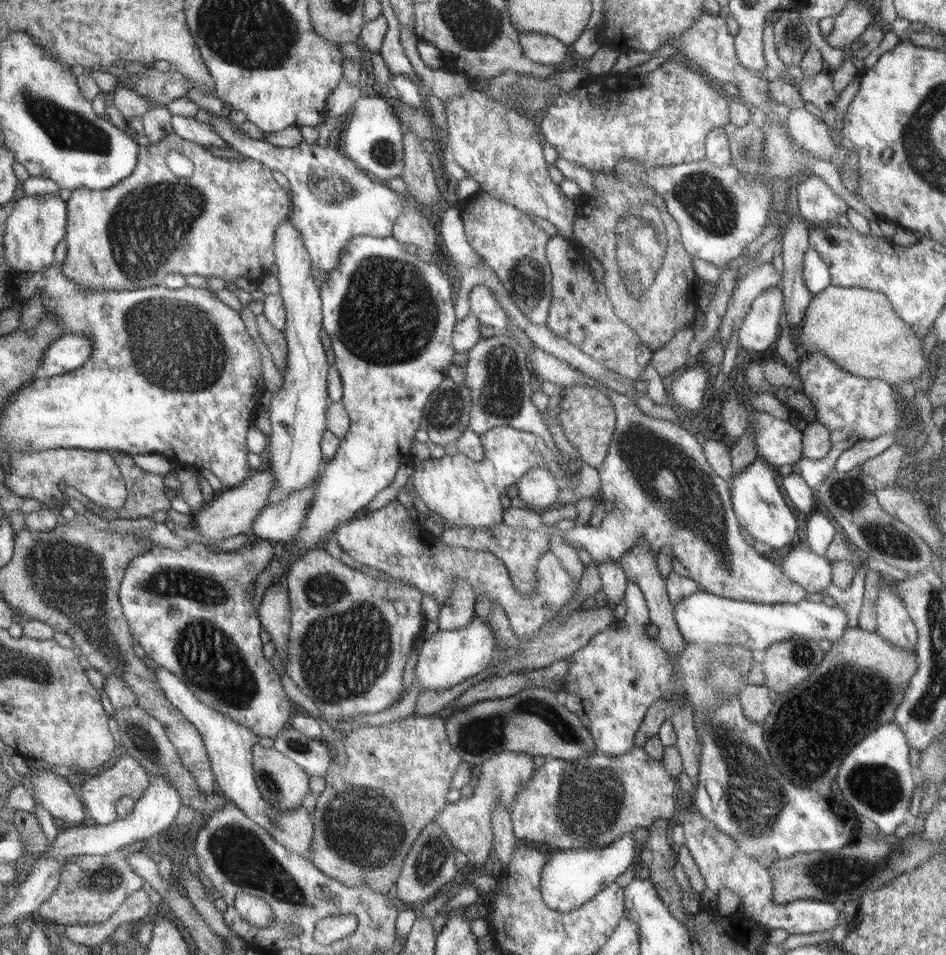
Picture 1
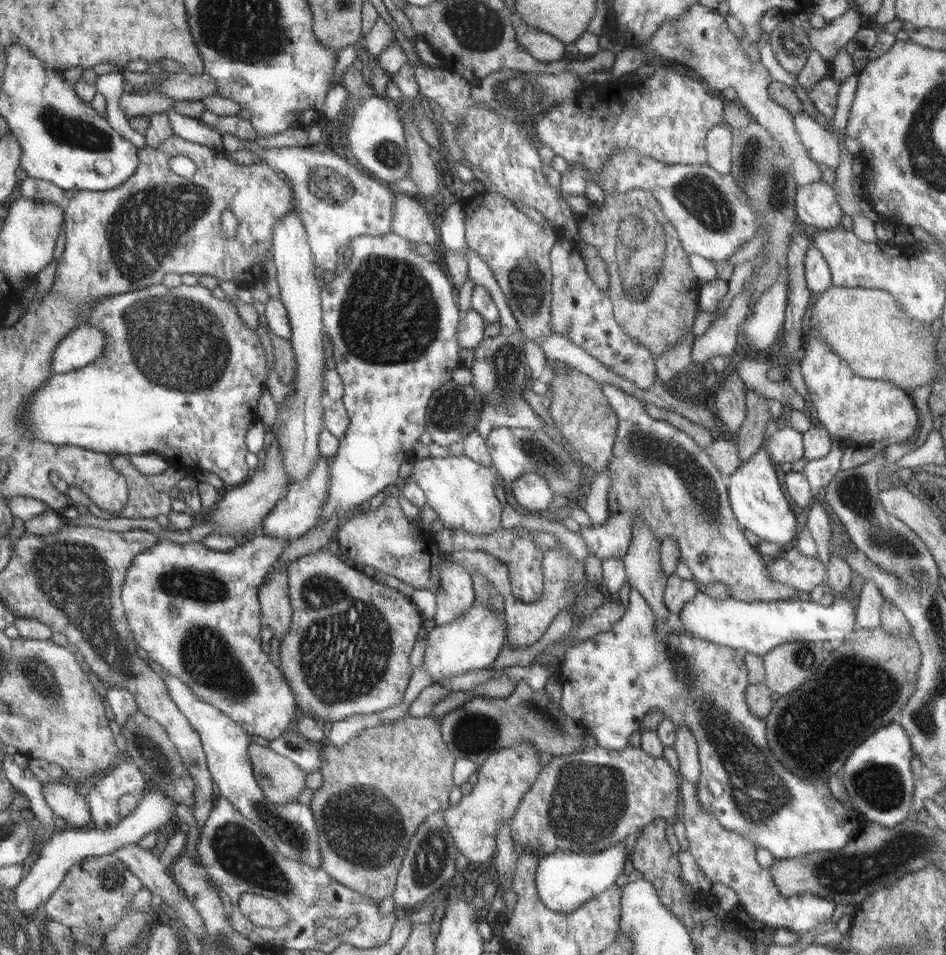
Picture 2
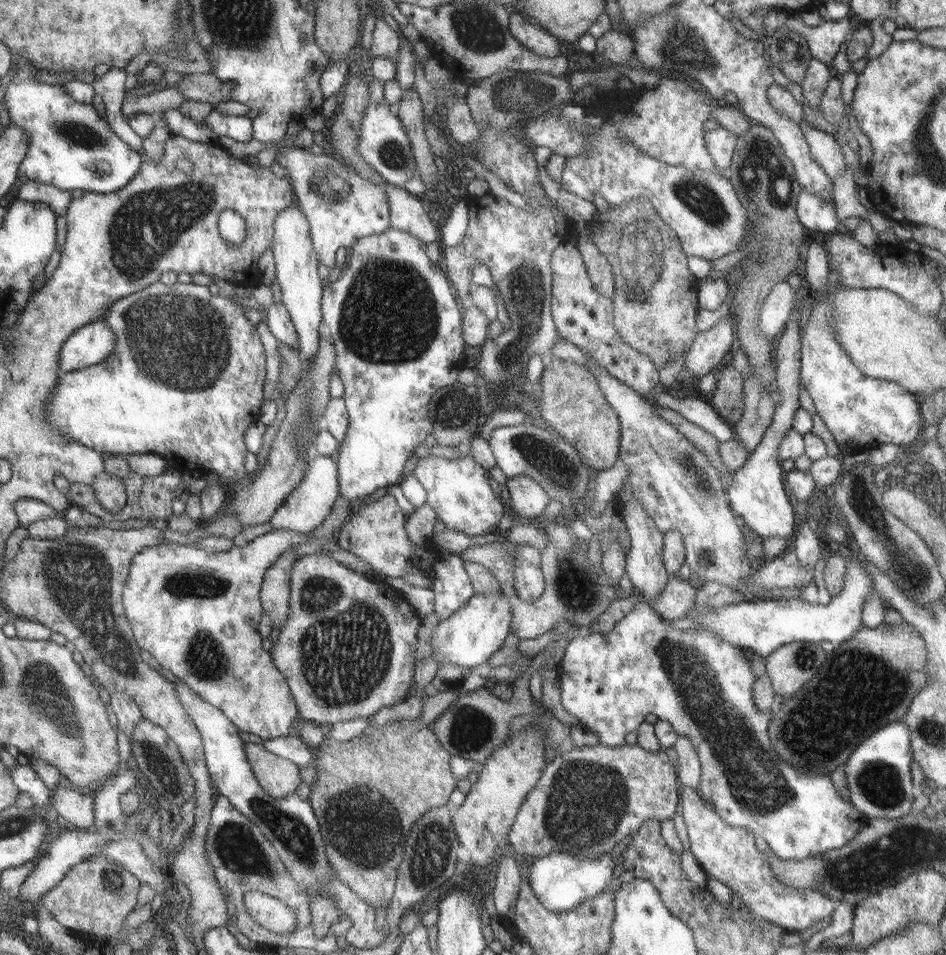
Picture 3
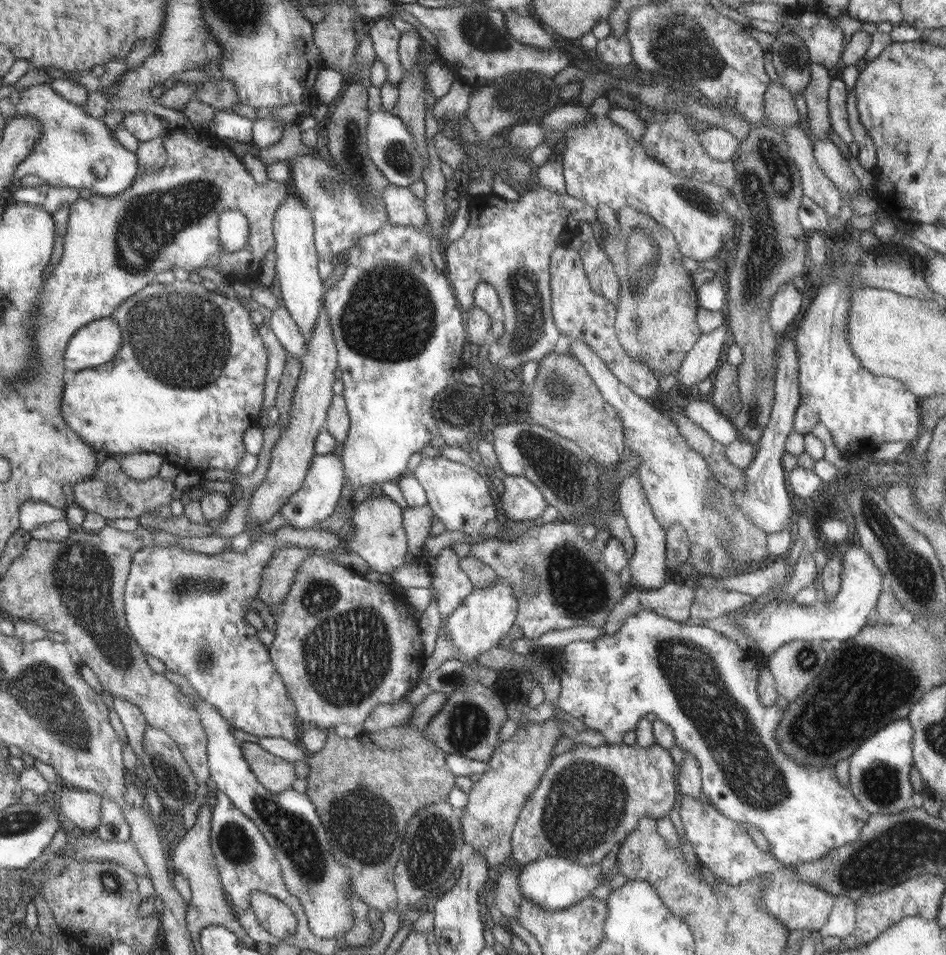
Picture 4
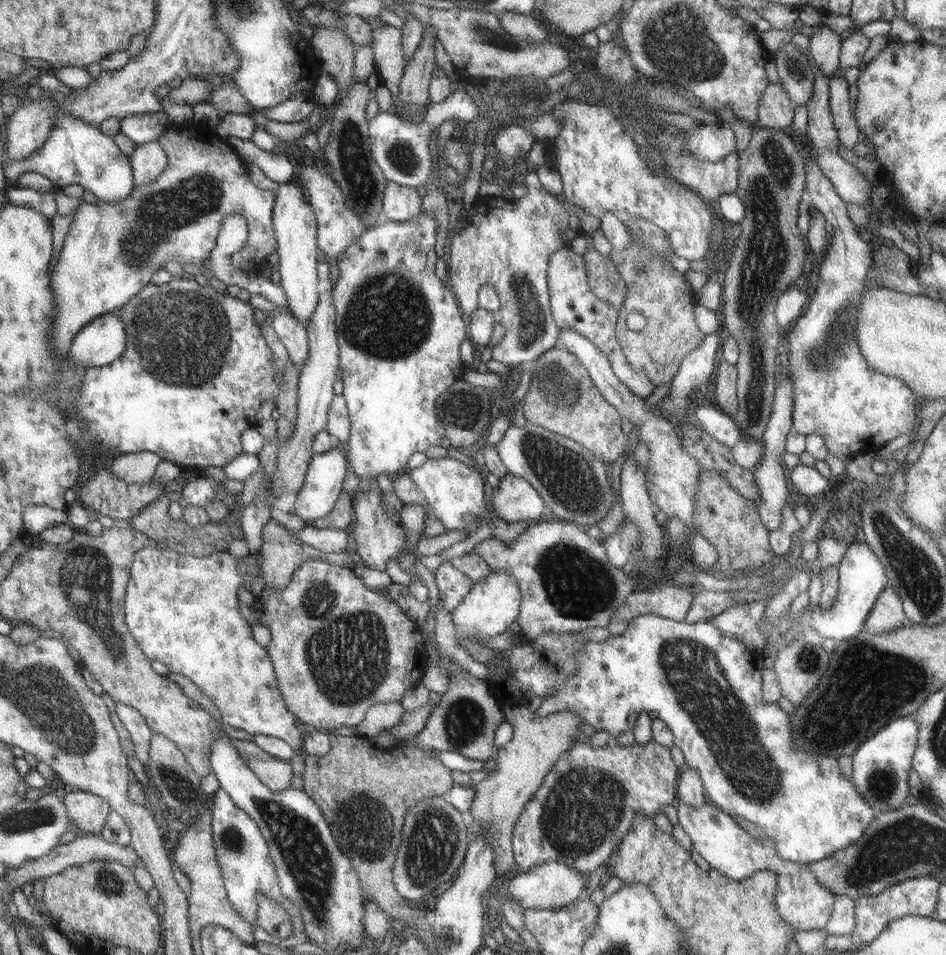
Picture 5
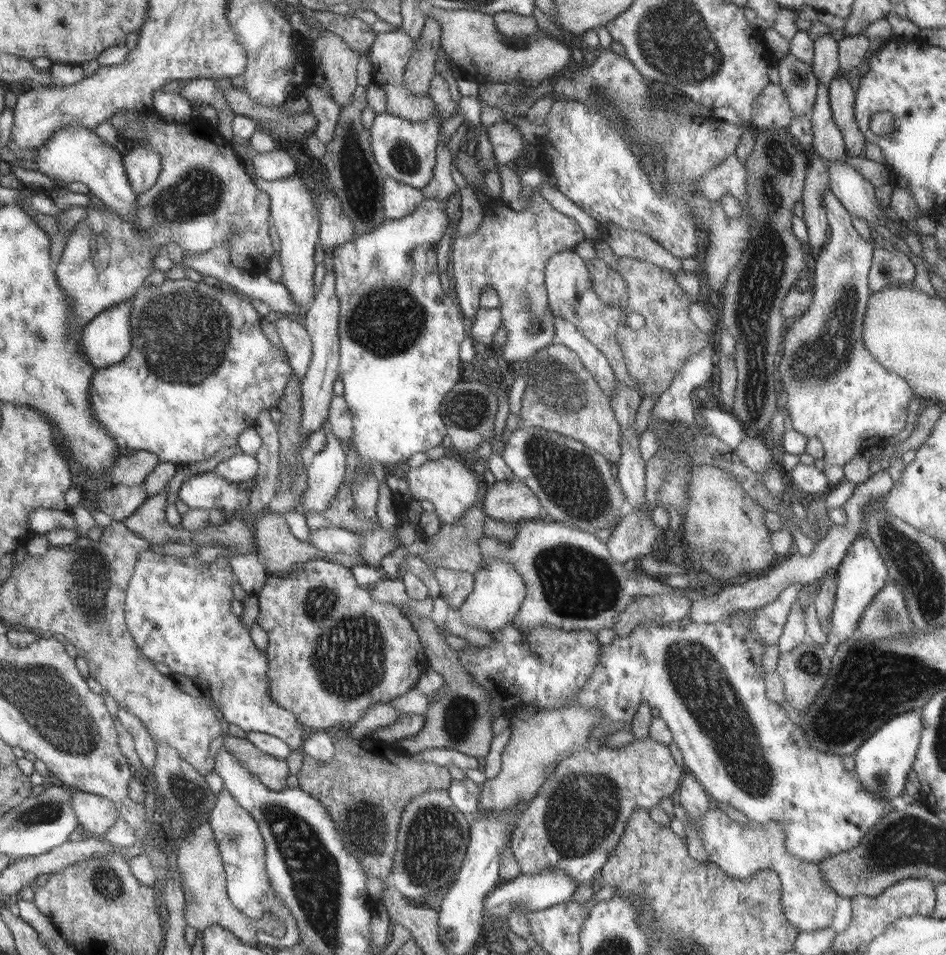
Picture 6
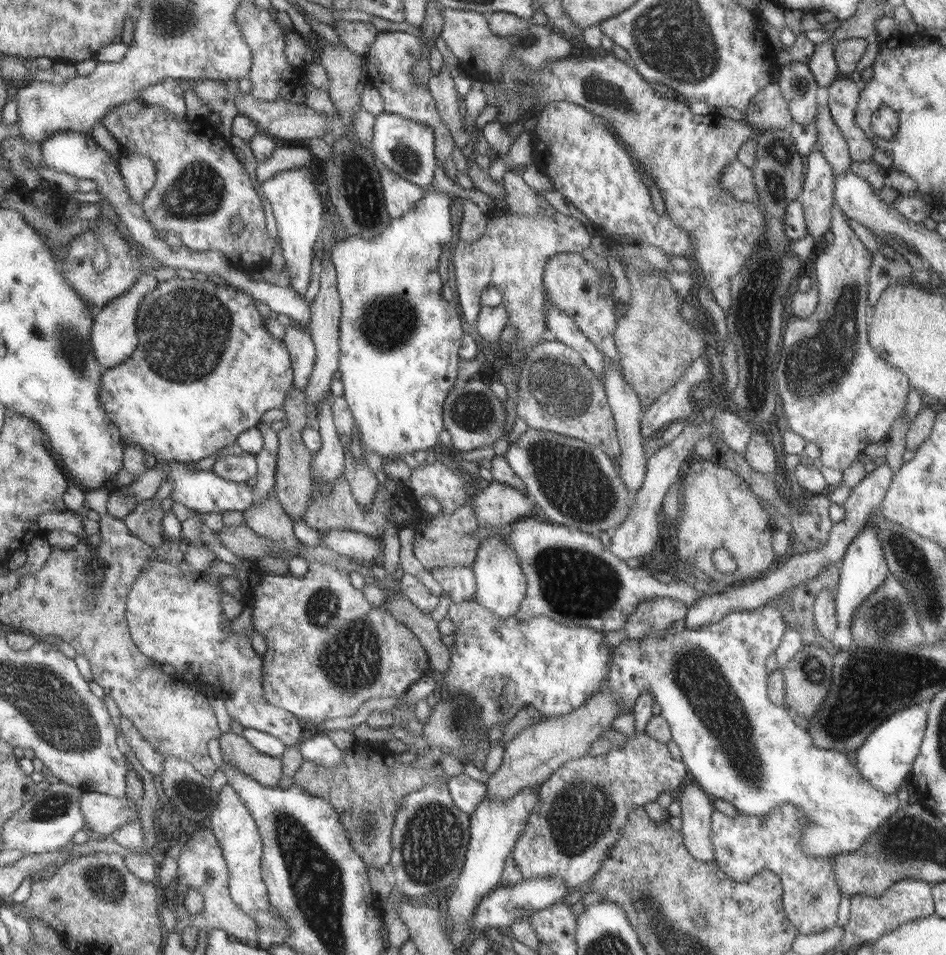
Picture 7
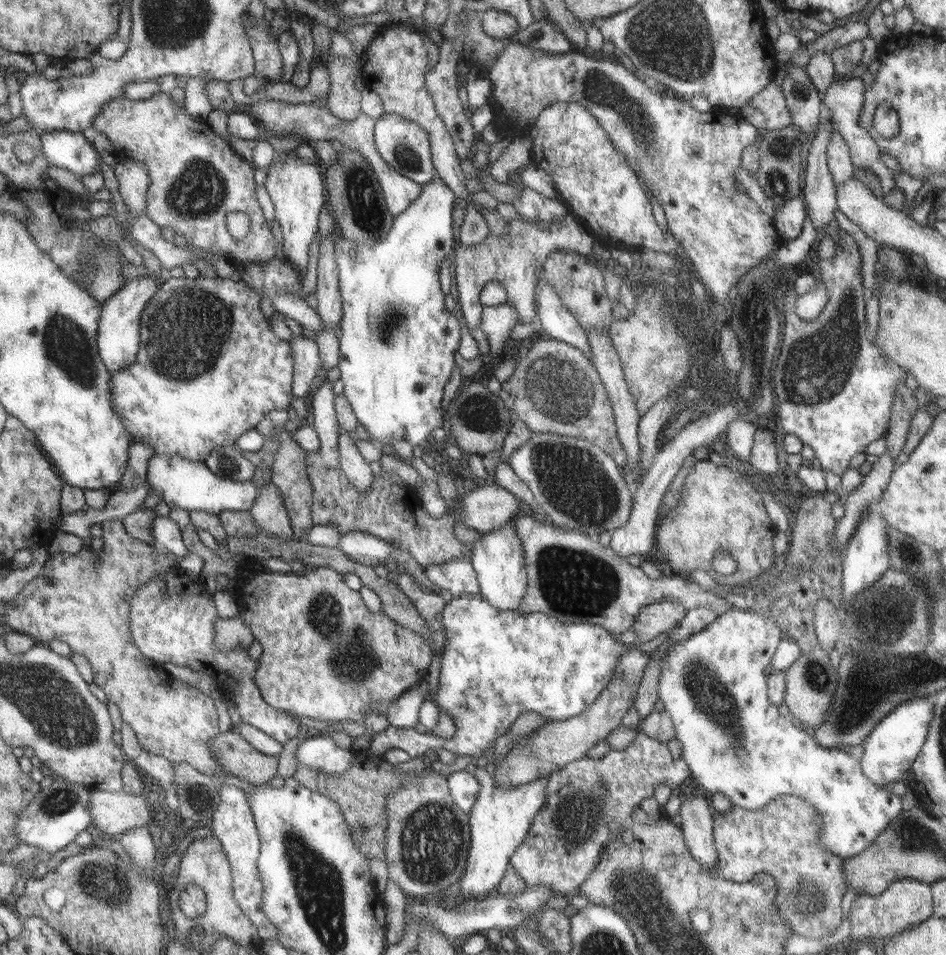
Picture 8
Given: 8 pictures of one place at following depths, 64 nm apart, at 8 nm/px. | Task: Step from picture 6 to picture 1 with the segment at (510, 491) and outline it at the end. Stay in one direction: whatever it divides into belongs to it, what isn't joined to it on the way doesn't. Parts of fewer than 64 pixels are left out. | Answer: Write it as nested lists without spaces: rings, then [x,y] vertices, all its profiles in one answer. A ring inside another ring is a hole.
[[[534,468],[520,480],[519,484],[516,484],[516,487],[518,488],[515,496],[524,501],[526,505],[528,505],[527,508],[534,509],[537,512],[542,512],[544,510],[556,508],[559,501],[559,491],[563,486],[557,481],[555,476],[550,473],[550,471],[546,471],[546,469],[542,468]]]

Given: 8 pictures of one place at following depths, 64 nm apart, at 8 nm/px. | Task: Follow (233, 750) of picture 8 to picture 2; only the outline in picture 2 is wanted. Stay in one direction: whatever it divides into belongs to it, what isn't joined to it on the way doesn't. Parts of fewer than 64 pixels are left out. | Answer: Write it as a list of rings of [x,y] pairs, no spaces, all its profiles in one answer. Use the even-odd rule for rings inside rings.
[[[252,743],[248,751],[253,772],[267,799],[274,804],[297,801],[298,794],[307,787],[307,772],[270,747]]]

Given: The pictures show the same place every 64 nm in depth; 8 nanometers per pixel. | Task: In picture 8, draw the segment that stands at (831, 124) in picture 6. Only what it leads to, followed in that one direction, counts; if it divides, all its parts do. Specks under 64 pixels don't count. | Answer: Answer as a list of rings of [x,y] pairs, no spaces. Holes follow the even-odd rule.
[[[833,128],[827,148],[827,163],[836,186],[853,177],[855,164],[851,161],[848,145],[842,135]]]

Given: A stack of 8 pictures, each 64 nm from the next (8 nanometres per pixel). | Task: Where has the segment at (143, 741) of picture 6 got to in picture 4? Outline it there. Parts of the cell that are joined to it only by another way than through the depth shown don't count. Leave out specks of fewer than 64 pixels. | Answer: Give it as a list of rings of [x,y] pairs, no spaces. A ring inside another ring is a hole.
[[[114,697],[114,712],[118,714],[124,725],[129,745],[137,756],[143,755],[143,740],[145,740],[145,730],[147,720],[138,707],[122,698]]]

